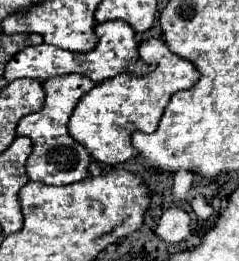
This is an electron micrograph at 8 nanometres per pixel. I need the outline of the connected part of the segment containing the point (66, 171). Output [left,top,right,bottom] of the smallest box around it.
[17,74,93,184]

